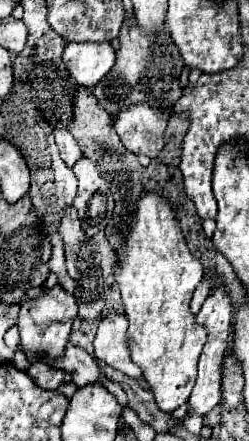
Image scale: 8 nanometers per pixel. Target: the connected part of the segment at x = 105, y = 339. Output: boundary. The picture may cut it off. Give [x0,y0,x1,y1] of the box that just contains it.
[95,314,143,378]

